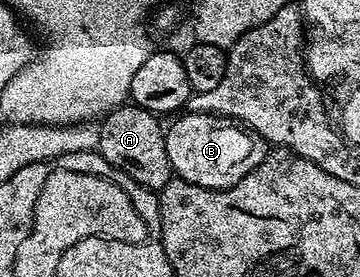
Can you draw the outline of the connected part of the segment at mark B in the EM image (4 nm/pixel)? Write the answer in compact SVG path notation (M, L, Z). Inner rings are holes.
M199 111L182 113L175 119L178 120L171 127L169 124L165 128L170 170L177 178L192 185L200 185L213 191L228 189L236 185L236 181L248 177L248 173L252 173L268 153L265 139L233 119Z

